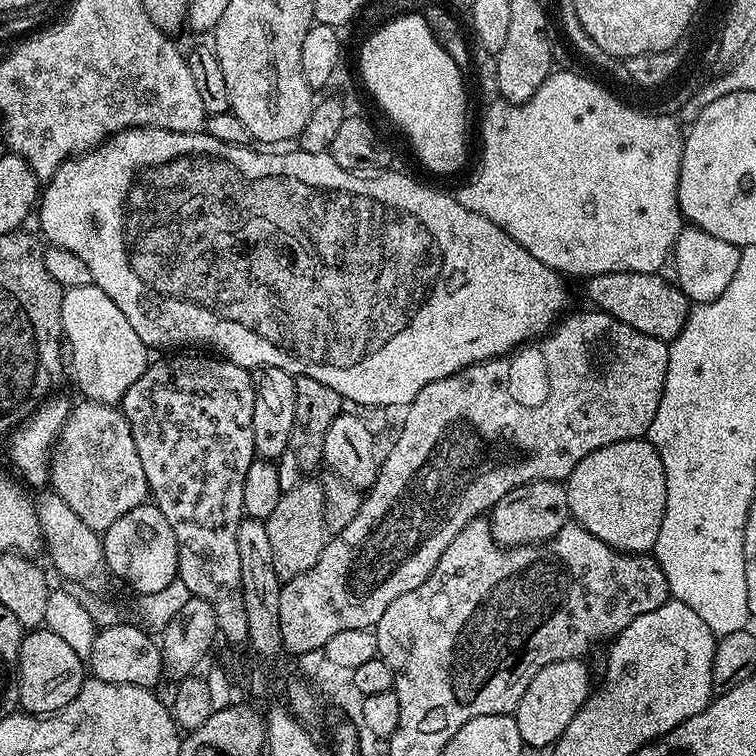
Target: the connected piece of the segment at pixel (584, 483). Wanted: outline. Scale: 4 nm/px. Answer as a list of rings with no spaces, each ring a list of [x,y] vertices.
[[[646,438],[619,440],[586,455],[564,482],[571,519],[611,548],[632,555],[655,549],[666,504],[661,456]]]

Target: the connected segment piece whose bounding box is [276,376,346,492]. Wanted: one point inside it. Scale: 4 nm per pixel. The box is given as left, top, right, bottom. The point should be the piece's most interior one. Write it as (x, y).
(315, 405)

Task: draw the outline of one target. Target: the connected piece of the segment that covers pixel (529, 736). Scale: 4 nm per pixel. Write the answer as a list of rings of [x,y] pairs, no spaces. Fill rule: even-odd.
[[[583,659],[559,660],[550,662],[550,666],[542,666],[530,686],[526,686],[526,694],[518,702],[515,710],[518,722],[518,734],[522,734],[522,742],[525,746],[551,748],[558,738],[562,738],[562,730],[570,726],[570,718],[578,714],[578,710],[584,705],[594,688],[592,676],[584,665]]]

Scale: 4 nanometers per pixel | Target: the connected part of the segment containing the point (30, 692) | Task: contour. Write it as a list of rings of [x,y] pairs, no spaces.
[[[46,626],[31,629],[20,642],[18,665],[19,707],[29,714],[47,714],[62,710],[78,694],[86,679],[85,661],[74,654],[63,638]]]

